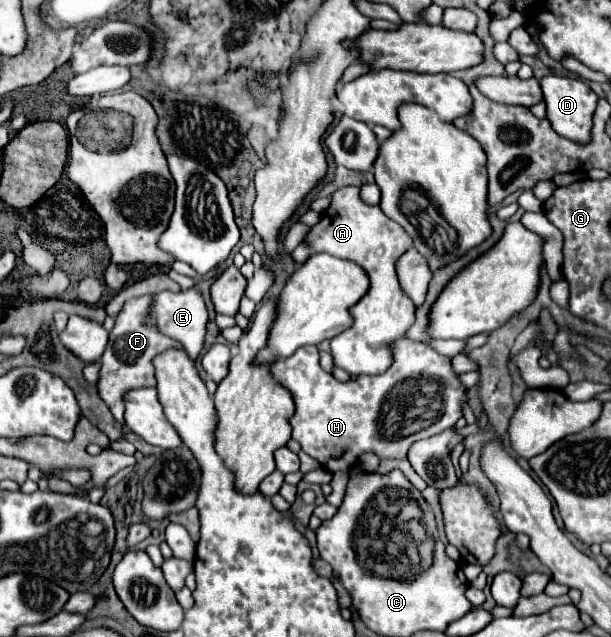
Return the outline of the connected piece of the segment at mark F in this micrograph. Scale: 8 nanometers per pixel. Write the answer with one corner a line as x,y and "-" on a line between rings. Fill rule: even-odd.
141,297
135,301
127,301
127,305
123,307
123,313
119,313
119,317
115,319
115,327
109,333
107,349
101,357
101,369
99,369
99,381
97,381
99,397
105,401
105,405
111,409
115,419
119,419
126,430
128,429
124,422
123,401
121,401
123,393
135,387
155,387
155,369
151,363
153,357
169,347
181,347
179,341
155,329
153,321
147,315
151,301
153,297

